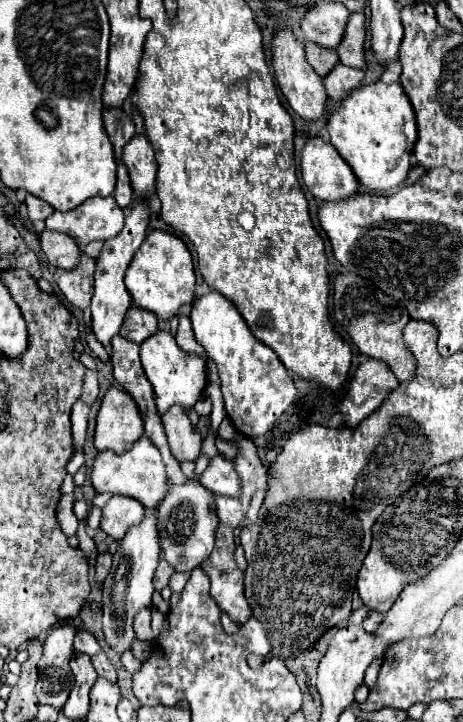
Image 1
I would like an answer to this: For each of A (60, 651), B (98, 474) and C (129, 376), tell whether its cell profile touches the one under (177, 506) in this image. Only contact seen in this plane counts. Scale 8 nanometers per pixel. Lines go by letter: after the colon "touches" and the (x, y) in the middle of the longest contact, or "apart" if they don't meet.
A: apart
B: touches (164, 498)
C: touches (180, 484)

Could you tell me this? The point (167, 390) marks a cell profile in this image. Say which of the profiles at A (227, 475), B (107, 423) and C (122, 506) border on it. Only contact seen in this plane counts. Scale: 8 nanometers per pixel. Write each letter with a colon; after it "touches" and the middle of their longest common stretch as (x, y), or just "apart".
A: apart
B: apart
C: apart

